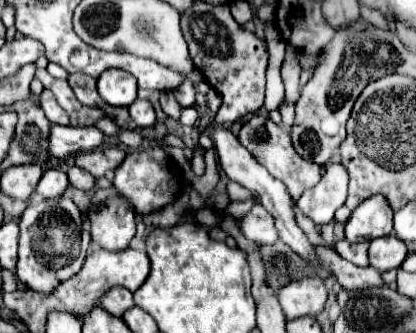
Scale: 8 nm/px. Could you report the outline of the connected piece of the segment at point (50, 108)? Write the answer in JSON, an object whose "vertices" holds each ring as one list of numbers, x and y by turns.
{"vertices":[[44,90,44,92,42,92,40,106,42,106,46,118,48,118,52,124,62,124,62,126,68,126,68,124,70,124,68,114,58,106,58,102,56,102,56,98,52,96,50,90]]}

